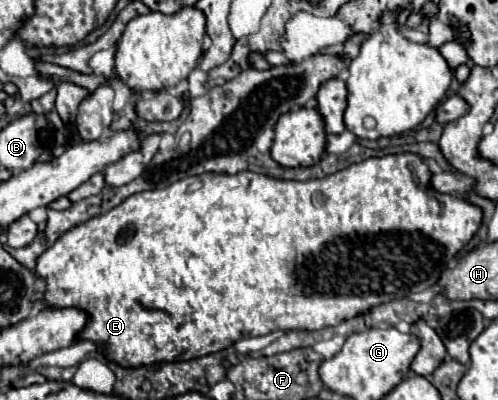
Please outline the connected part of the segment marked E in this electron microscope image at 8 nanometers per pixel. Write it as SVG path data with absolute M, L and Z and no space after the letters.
M398 153L384 157L370 157L360 163L354 163L334 175L324 179L310 181L286 181L274 179L262 173L240 171L234 175L226 173L202 173L188 179L180 179L164 189L142 191L128 197L120 207L92 217L88 223L66 231L50 249L46 249L36 265L36 271L42 279L48 281L48 289L42 299L48 307L78 307L88 313L88 323L80 333L80 339L96 341L104 347L108 359L120 363L122 367L140 367L162 361L188 361L194 357L218 353L232 347L244 337L268 335L268 331L316 331L330 325L340 325L346 319L352 319L360 313L368 313L372 307L404 299L410 293L420 293L438 283L440 273L446 269L446 263L454 259L460 249L472 241L474 233L482 225L482 209L468 203L462 197L452 197L438 193L430 185L432 171L426 165L426 159L416 153Z

